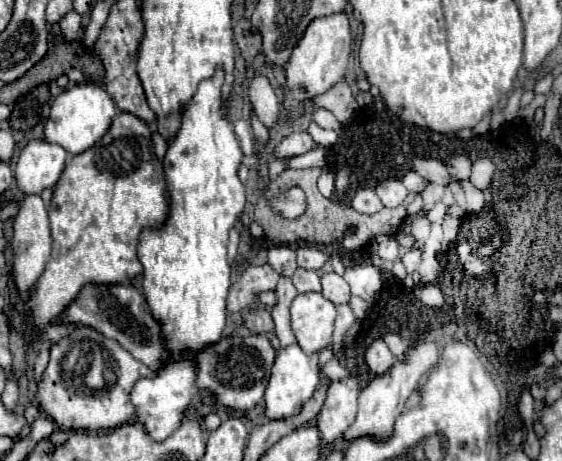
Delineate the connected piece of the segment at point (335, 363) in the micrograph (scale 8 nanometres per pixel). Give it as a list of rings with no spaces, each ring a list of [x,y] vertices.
[[[339,357],[329,359],[329,361],[325,363],[325,367],[323,367],[323,373],[325,373],[325,377],[329,377],[329,379],[343,379],[343,377],[347,377],[347,369],[343,367],[343,361],[341,361]]]

